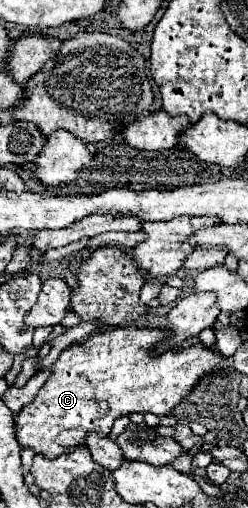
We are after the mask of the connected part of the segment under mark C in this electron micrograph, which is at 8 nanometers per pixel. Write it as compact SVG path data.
M118 327L104 333L90 335L82 345L72 345L62 351L60 359L54 363L54 373L38 391L36 399L26 405L16 421L16 437L22 447L32 447L36 453L54 459L78 445L86 443L88 433L98 433L108 437L112 423L130 413L154 413L168 415L176 405L182 403L186 395L198 385L198 381L206 375L224 375L232 373L232 365L226 357L216 351L216 347L206 347L202 343L190 347L178 347L174 351L164 351L162 355L150 355L150 347L162 339L160 329L138 329L138 327Z

